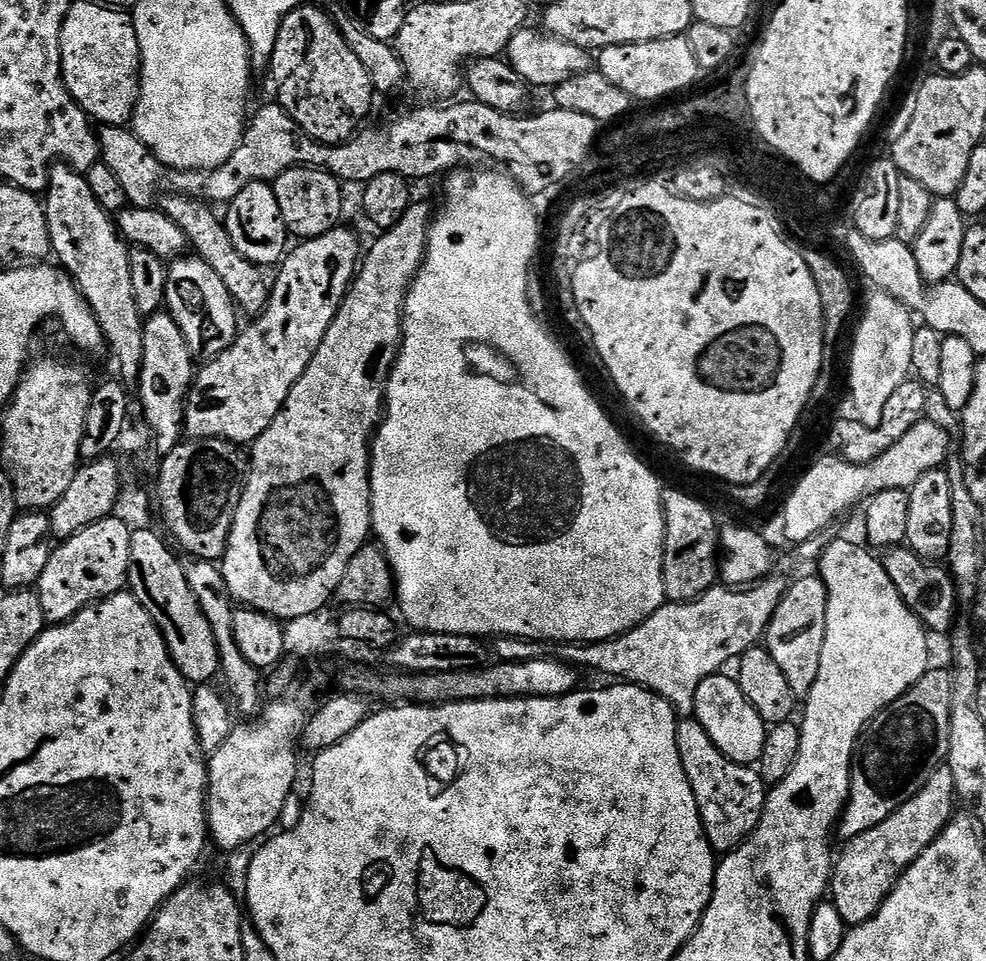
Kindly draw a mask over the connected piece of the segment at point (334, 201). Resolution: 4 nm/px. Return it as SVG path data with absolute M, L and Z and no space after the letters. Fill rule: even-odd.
M291 168L277 180L271 181L274 198L278 198L278 210L286 222L289 233L301 241L313 240L337 227L344 216L344 192L341 181L320 168Z

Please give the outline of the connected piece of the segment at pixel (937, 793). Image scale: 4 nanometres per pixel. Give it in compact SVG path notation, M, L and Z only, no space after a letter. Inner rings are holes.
M946 766L939 768L934 774L934 778L930 778L930 782L926 782L926 786L922 786L922 790L914 798L910 798L910 802L906 802L894 814L890 814L890 818L886 818L886 822L878 822L878 826L874 826L874 830L866 830L866 834L858 834L858 838L847 841L843 845L844 849L839 849L838 855L834 860L832 870L832 883L830 885L830 900L836 905L836 909L849 926L864 924L870 918L874 918L874 914L886 902L888 895L894 890L900 876L904 871L915 862L924 851L932 845L944 833L944 829L952 823L956 804L958 805L958 797L955 788L954 775Z

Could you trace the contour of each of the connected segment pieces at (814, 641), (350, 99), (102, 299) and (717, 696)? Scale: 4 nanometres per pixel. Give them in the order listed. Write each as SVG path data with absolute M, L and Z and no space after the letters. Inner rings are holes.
M819 575L804 576L801 580L792 580L788 589L780 597L780 604L774 610L772 621L768 624L766 633L766 647L768 652L778 662L778 667L782 669L782 675L786 677L786 682L790 682L790 690L798 698L806 698L810 690L814 690L814 682L818 682L818 670L822 666L822 654L826 651L828 643L828 591L824 581Z
M301 6L285 18L278 30L271 72L276 83L275 99L319 144L342 144L351 140L372 108L374 89L366 66L350 50L331 15L320 8Z
M57 162L48 170L48 187L42 196L44 213L48 219L48 229L52 239L52 252L63 268L76 282L76 287L84 295L84 300L98 318L98 326L104 335L107 351L112 351L114 359L120 363L119 379L125 385L136 386L140 383L142 366L142 338L144 337L145 317L140 315L134 304L134 289L130 278L130 248L122 239L113 217L102 206L90 190L87 175L76 172L69 164Z
M716 673L698 686L695 698L695 719L710 734L714 744L732 761L749 766L757 765L765 750L768 726L751 706L749 699L742 694L740 684L735 677L724 675L728 674Z

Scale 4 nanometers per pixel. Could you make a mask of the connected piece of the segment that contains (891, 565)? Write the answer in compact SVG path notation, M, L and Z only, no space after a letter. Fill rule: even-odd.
M907 546L889 549L882 558L882 563L895 589L907 606L933 634L949 635L955 625L960 603L952 575L945 567L934 562L921 559L919 555Z

